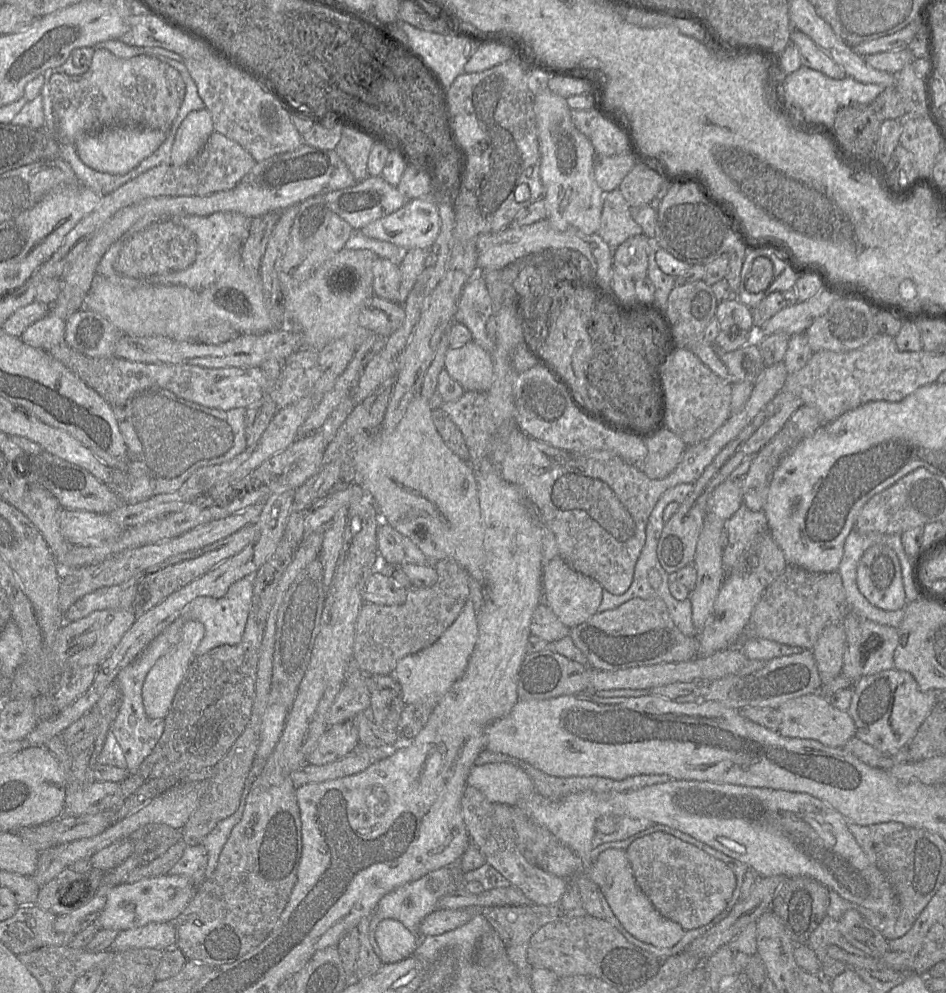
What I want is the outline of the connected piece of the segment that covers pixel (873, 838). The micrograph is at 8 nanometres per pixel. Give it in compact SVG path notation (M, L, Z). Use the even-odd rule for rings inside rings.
M887 822L869 826L849 824L849 831L862 848L868 859L876 863L876 845L888 836L900 832L906 827L898 822Z

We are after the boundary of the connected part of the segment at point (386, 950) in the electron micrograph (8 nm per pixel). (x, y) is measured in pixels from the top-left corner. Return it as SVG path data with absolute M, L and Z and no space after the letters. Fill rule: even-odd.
M386 919L378 925L371 946L383 964L394 964L414 956L419 942L402 923Z

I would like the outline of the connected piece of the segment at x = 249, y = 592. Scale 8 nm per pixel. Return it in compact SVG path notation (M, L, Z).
M255 573L234 582L221 598L198 596L180 612L181 621L196 620L205 628L205 634L197 647L194 658L201 656L220 645L235 645L241 642L253 603Z

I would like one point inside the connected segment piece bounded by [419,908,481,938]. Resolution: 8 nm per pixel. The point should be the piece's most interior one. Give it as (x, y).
(436, 923)

